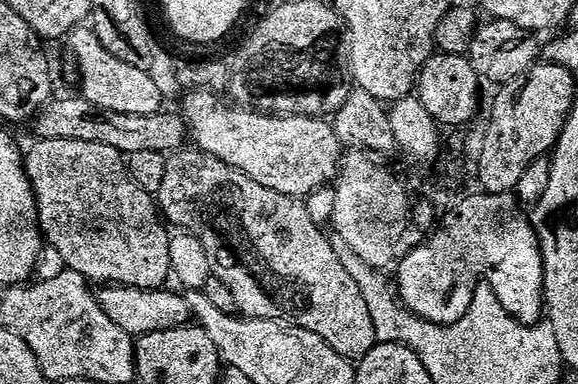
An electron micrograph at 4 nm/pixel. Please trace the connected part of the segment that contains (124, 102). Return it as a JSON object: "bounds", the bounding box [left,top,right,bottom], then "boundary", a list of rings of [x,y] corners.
{"bounds":[65,24,160,114],"boundary":[[[80,24],[66,35],[65,43],[75,53],[75,62],[79,65],[79,86],[81,96],[89,100],[102,110],[109,112],[129,112],[137,114],[160,113],[159,90],[160,83],[151,79],[150,73],[141,68],[133,68],[133,64],[125,64],[113,56],[97,40],[97,36],[91,30],[90,25]]]}

